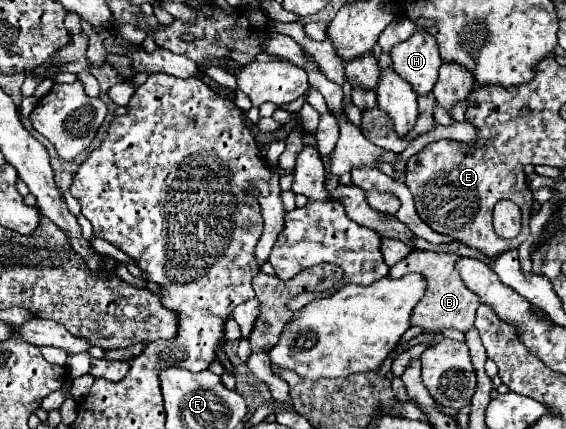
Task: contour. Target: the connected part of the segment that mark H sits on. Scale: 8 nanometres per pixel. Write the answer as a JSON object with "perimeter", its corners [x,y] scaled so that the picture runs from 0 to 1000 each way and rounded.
{"perimeter":[[[737,75],[716,98],[705,98],[691,117],[694,163],[726,196],[737,224],[754,224],[769,191],[779,159],[779,135],[772,117],[772,98],[754,75]]]}

